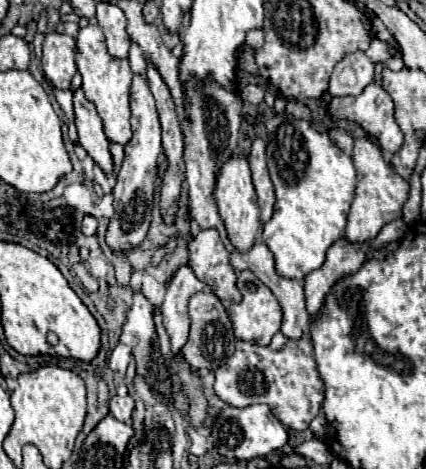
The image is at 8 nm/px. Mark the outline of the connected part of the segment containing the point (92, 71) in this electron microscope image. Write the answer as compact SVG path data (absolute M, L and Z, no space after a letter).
M89 23L87 27L79 29L77 37L75 37L75 59L77 59L77 69L83 77L83 89L85 95L97 105L97 113L103 121L105 127L105 135L111 143L129 143L131 139L131 125L129 125L129 117L131 117L131 79L133 79L133 71L129 67L129 59L115 59L109 55L107 45L105 45L105 37L103 31L97 23Z

